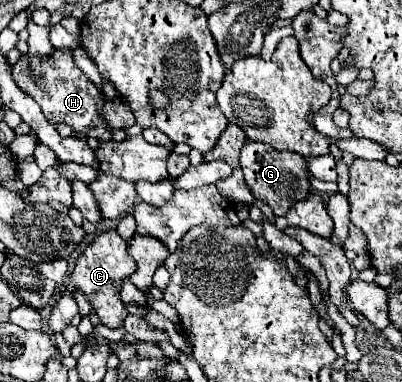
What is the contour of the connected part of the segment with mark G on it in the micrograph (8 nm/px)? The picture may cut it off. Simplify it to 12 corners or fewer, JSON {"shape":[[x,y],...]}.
{"shape":[[245,141],[241,169],[255,199],[283,217],[311,193],[307,163]]}

